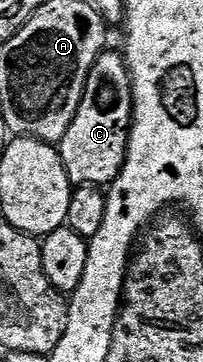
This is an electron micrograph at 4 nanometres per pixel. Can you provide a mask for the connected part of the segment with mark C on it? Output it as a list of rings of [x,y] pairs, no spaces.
[[[101,53],[96,66],[90,71],[88,82],[84,88],[84,98],[76,112],[76,118],[70,123],[66,135],[58,143],[60,158],[64,161],[64,169],[68,173],[73,186],[91,185],[93,187],[108,187],[119,178],[125,167],[128,155],[128,142],[134,128],[134,96],[132,72],[128,69],[125,54]]]

